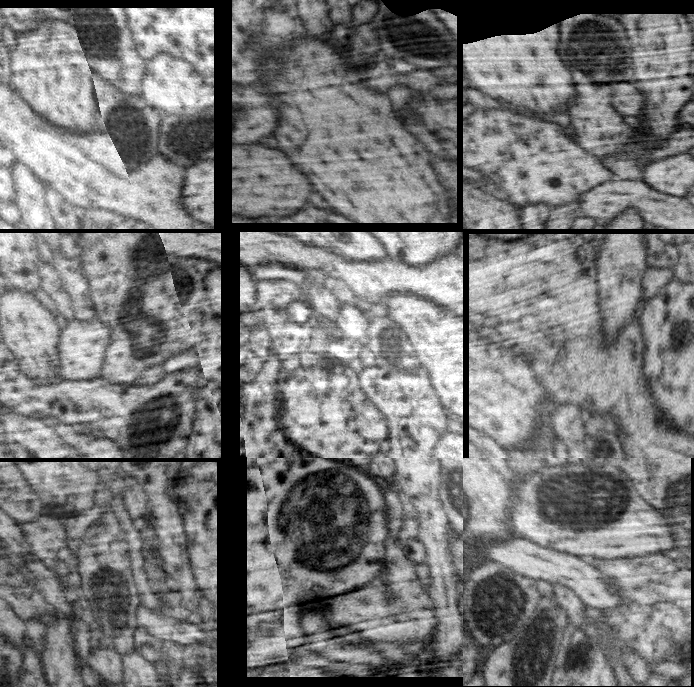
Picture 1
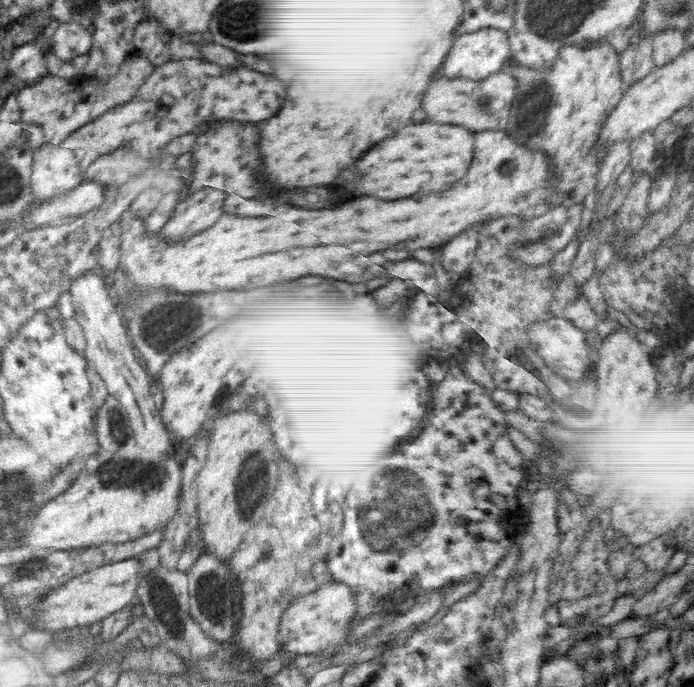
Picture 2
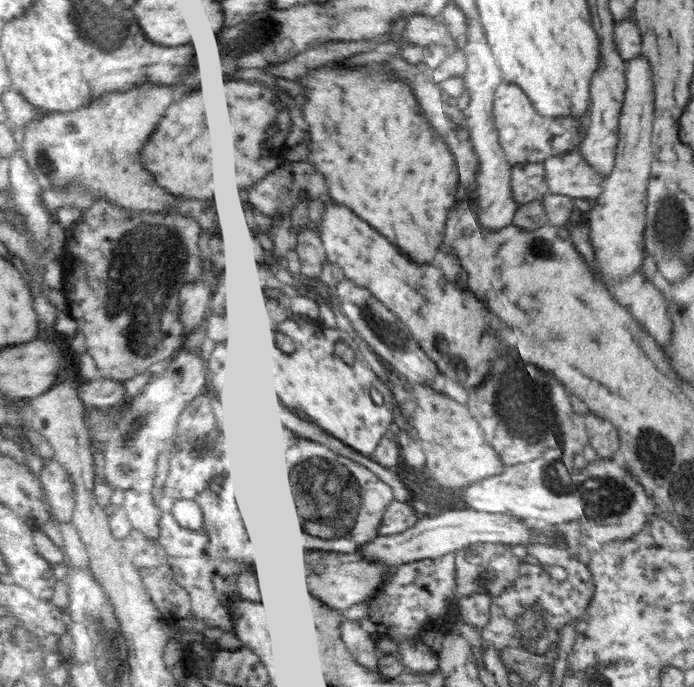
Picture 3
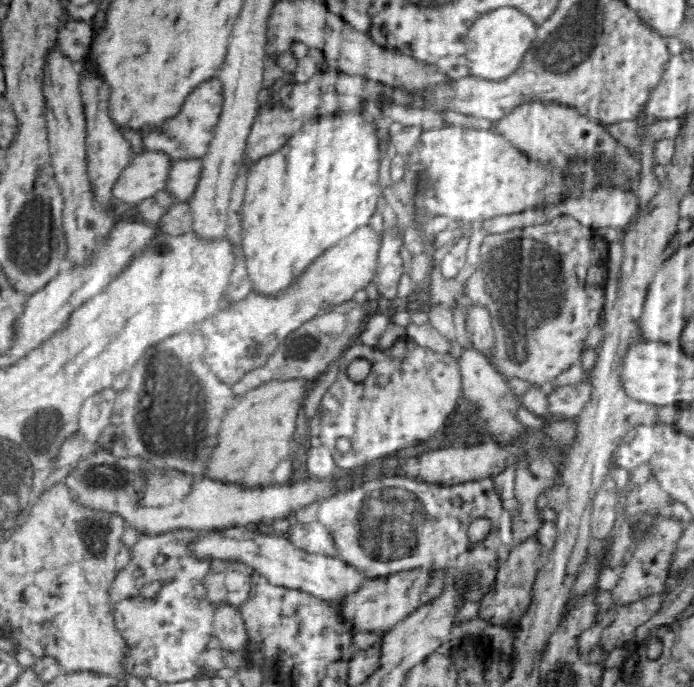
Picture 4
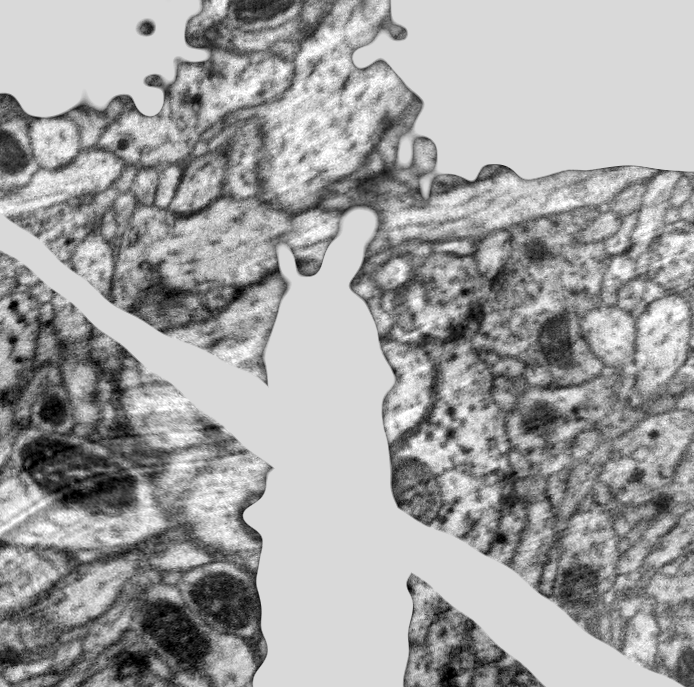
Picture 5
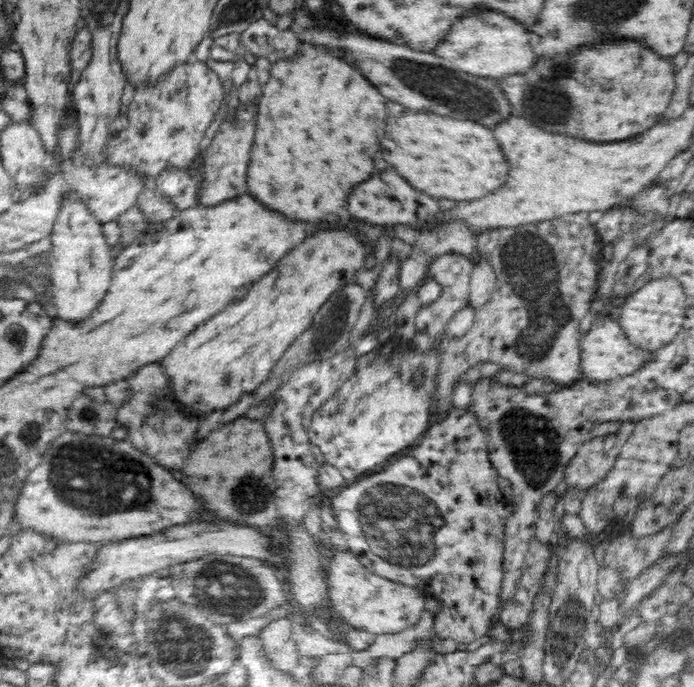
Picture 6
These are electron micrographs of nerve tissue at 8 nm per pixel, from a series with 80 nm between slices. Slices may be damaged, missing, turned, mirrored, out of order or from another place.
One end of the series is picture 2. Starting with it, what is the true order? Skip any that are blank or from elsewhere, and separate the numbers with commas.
2, 5, 1, 6, 3, 4

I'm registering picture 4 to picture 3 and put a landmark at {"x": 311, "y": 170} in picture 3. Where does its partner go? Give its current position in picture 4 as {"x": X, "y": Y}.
{"x": 382, "y": 201}

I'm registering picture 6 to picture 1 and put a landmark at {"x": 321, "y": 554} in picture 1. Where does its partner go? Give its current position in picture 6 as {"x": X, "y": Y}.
{"x": 411, "y": 551}

